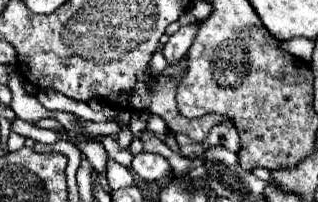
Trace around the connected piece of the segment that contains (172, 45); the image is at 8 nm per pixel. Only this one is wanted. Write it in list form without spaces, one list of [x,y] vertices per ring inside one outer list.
[[[197,22],[187,24],[187,26],[181,26],[181,28],[169,38],[169,42],[165,44],[165,50],[163,50],[165,58],[167,58],[167,60],[179,60],[179,58],[183,58],[183,56],[187,54],[189,46],[193,44],[195,36],[197,36],[197,30],[199,30],[199,24],[197,24]]]

